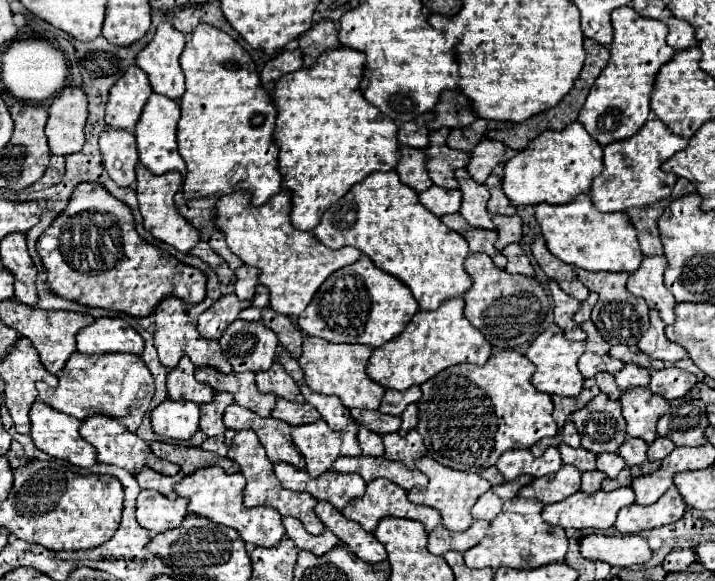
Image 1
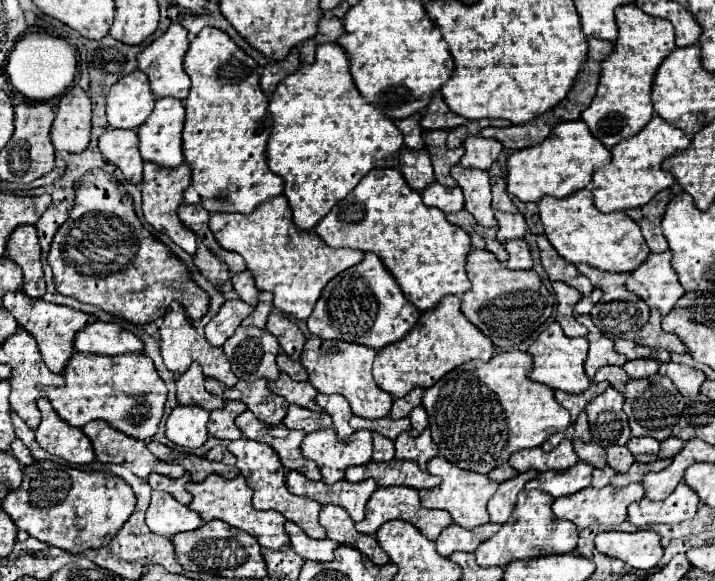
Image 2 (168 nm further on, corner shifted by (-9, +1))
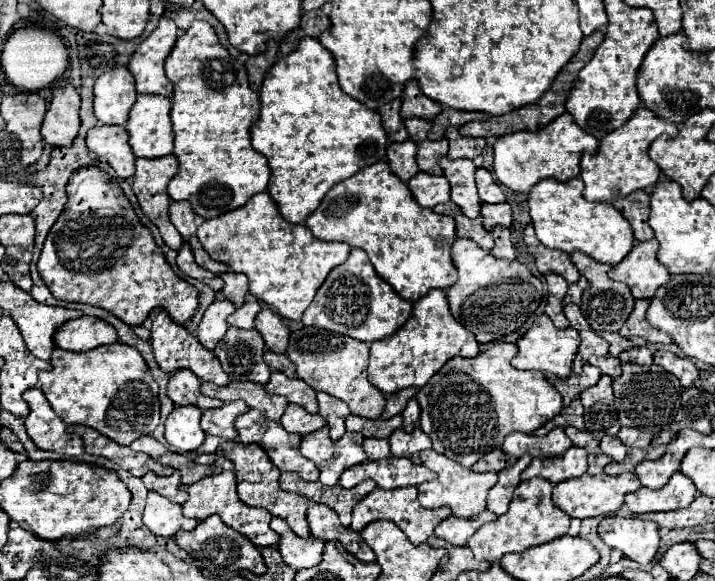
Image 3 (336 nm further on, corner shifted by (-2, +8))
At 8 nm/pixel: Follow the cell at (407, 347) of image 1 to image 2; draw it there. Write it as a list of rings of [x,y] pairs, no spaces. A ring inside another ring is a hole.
[[[456,295],[444,297],[438,307],[424,311],[418,323],[408,331],[408,335],[392,345],[386,345],[378,351],[374,359],[374,379],[380,389],[390,393],[392,397],[402,397],[414,387],[428,389],[438,379],[442,379],[448,371],[458,365],[480,359],[488,361],[494,353],[494,345],[486,335],[476,331],[476,327],[462,315],[460,299]]]

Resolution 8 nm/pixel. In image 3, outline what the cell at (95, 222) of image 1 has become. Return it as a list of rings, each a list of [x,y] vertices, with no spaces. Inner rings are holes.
[[[87,166],[75,170],[71,180],[67,182],[67,204],[59,220],[55,222],[55,226],[51,226],[51,232],[47,234],[37,268],[51,294],[59,300],[99,306],[115,314],[129,326],[143,324],[153,308],[165,308],[177,324],[185,324],[197,312],[199,292],[195,286],[179,278],[169,266],[163,252],[159,248],[151,250],[151,244],[155,244],[151,240],[151,232],[139,222],[119,182],[107,176],[107,172],[103,172],[101,168]]]

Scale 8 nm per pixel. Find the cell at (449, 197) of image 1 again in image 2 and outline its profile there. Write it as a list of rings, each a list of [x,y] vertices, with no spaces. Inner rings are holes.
[[[432,183],[424,189],[422,201],[426,207],[436,207],[444,213],[456,213],[464,209],[464,195],[458,187],[444,187],[440,183]]]

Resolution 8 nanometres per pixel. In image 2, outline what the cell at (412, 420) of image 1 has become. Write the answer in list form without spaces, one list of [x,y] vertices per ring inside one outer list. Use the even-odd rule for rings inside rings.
[[[418,405],[418,407],[410,413],[410,421],[412,421],[412,431],[414,431],[414,433],[420,433],[422,429],[428,427],[428,415],[426,415],[426,411],[424,411],[422,405]]]

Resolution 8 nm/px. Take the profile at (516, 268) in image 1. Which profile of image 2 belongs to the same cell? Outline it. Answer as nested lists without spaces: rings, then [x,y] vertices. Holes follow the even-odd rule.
[[[510,239],[504,243],[510,259],[506,263],[508,269],[532,269],[532,257],[524,239]]]

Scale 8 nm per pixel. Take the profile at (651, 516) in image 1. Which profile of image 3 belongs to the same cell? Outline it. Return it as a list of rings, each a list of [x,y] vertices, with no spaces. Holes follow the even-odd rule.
[[[675,472],[661,490],[649,490],[641,486],[637,492],[627,494],[625,506],[633,514],[667,512],[667,510],[687,508],[695,498],[697,498],[695,484],[681,472]]]

